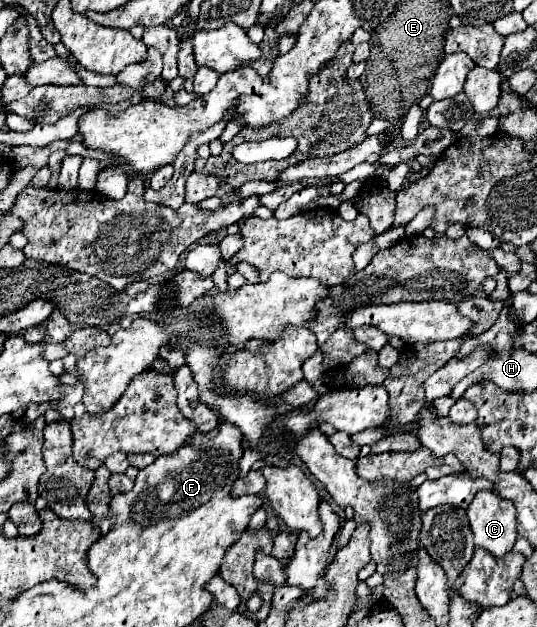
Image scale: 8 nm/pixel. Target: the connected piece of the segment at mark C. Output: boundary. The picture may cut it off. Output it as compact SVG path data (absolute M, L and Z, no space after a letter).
M491 490L479 492L467 508L473 542L495 558L511 552L517 540L515 506Z

